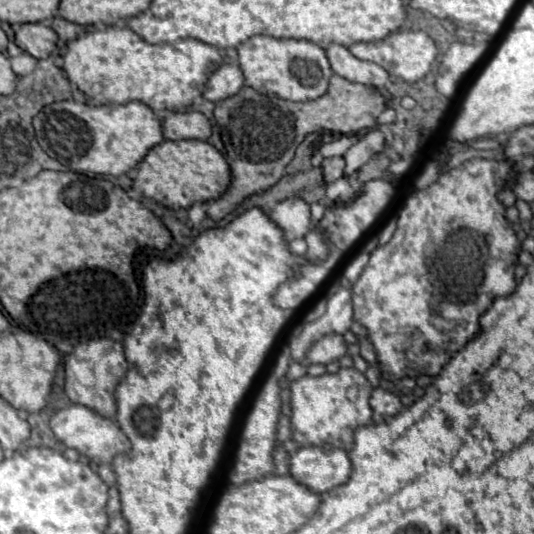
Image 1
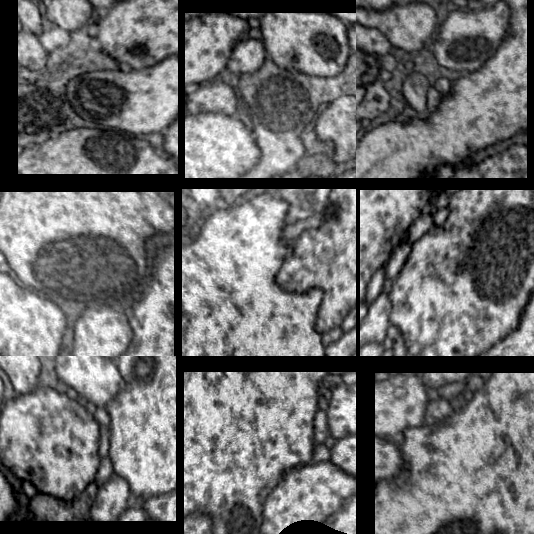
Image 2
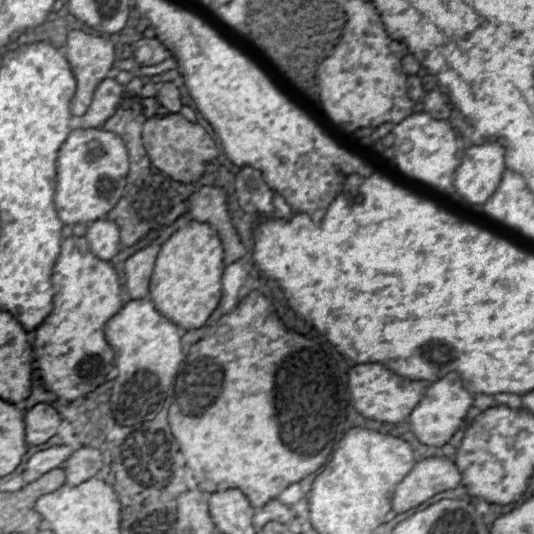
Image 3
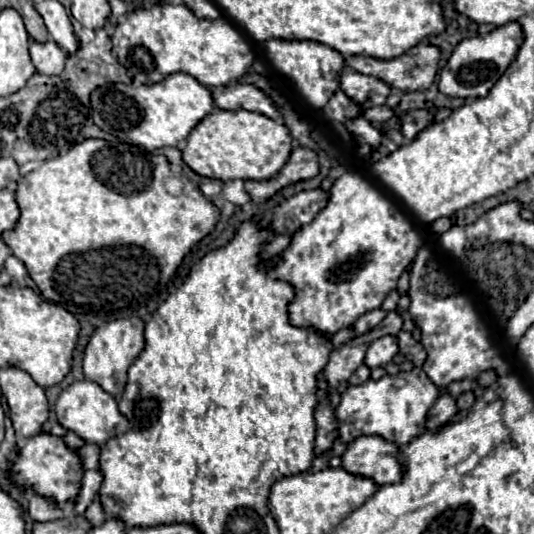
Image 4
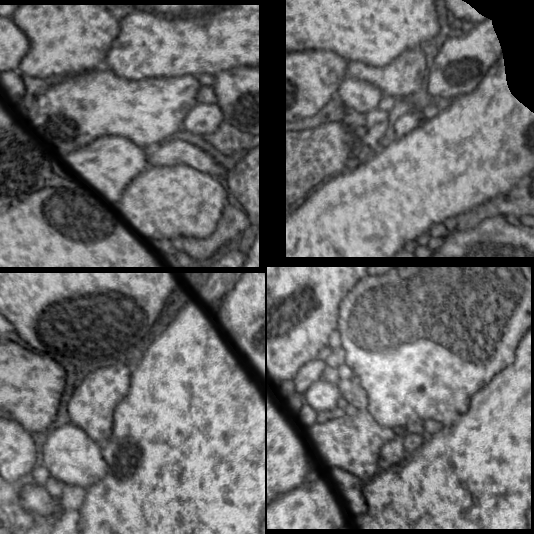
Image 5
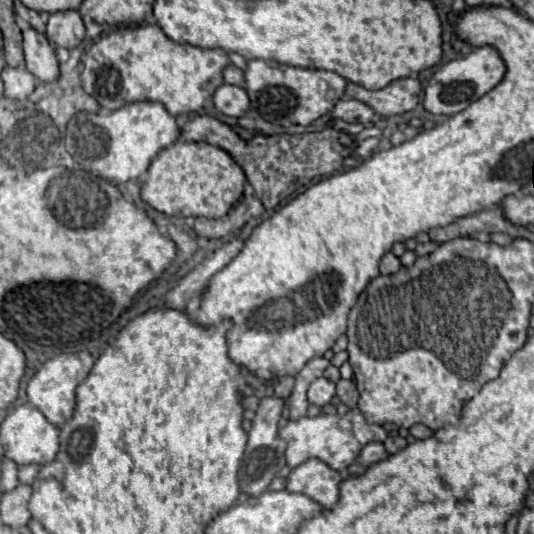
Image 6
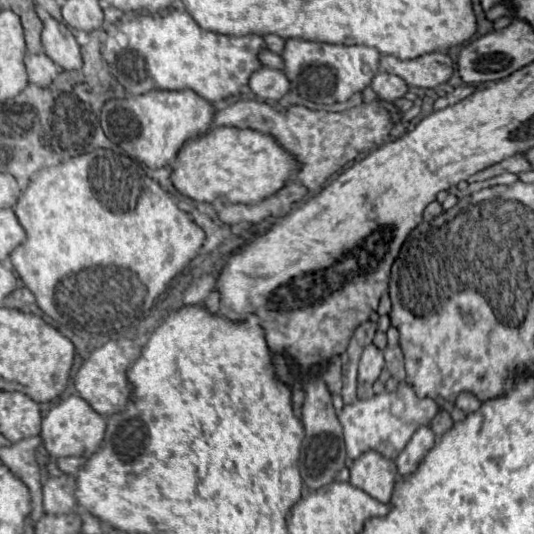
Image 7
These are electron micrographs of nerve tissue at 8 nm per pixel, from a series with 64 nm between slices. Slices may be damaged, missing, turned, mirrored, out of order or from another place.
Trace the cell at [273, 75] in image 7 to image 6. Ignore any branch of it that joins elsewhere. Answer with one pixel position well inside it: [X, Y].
[232, 100]

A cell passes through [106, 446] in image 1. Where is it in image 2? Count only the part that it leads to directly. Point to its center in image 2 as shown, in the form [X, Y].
[95, 377]

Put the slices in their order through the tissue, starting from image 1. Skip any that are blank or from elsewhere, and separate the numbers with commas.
1, 2, 3, 4, 5, 6, 7

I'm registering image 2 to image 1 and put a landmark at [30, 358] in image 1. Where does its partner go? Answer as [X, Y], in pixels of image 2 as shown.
[36, 320]

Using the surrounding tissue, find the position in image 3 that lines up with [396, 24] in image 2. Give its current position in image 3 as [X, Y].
[83, 70]

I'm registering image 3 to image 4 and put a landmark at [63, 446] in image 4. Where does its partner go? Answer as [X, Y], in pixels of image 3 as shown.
[477, 437]

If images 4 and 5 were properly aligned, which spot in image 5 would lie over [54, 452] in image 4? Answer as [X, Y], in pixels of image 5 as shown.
[43, 491]

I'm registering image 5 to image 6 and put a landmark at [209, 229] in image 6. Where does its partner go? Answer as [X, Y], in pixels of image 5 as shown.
[199, 250]

